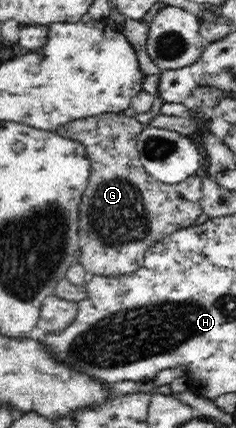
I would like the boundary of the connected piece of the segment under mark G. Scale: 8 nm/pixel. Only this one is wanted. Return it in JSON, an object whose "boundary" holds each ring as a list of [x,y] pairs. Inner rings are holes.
{"boundary":[[[102,113],[96,116],[73,120],[56,129],[62,137],[80,142],[88,154],[91,174],[79,205],[79,248],[78,261],[89,276],[119,276],[132,273],[144,265],[148,248],[163,237],[192,226],[202,215],[202,178],[196,174],[186,177],[176,185],[168,185],[154,179],[139,160],[137,137],[143,124],[135,118],[118,113]]]}

